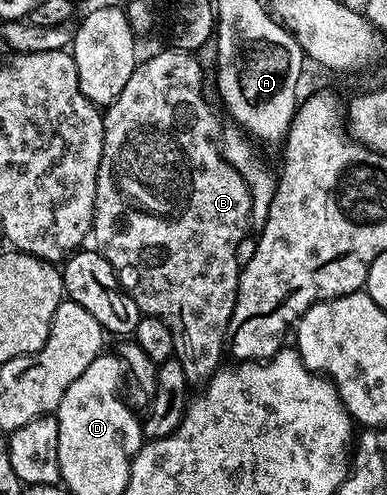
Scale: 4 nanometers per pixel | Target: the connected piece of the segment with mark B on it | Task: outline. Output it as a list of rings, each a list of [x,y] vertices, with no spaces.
[[[171,48],[162,50],[151,56],[147,62],[139,61],[134,67],[132,76],[128,76],[128,84],[124,84],[124,92],[116,96],[112,105],[105,107],[102,119],[102,155],[98,169],[98,183],[96,184],[96,200],[94,201],[94,225],[92,227],[92,246],[98,253],[112,264],[120,284],[136,300],[138,309],[143,315],[158,318],[168,324],[168,332],[172,332],[174,357],[177,358],[180,368],[184,368],[184,376],[191,387],[202,388],[209,382],[213,374],[217,374],[223,365],[224,345],[228,320],[232,316],[232,308],[236,304],[238,295],[238,276],[240,273],[240,258],[238,262],[238,245],[246,234],[246,226],[250,220],[250,189],[246,182],[236,172],[236,168],[226,158],[225,153],[218,151],[218,141],[222,138],[222,122],[216,111],[210,107],[208,99],[202,95],[202,66],[197,62],[195,55],[189,50]]]

